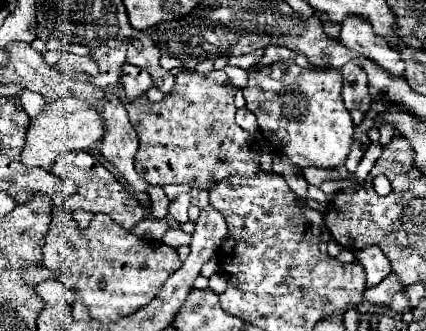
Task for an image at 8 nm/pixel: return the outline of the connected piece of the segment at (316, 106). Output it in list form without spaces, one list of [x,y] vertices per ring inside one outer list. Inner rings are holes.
[[[291,61],[289,65],[269,65],[269,69],[249,75],[243,95],[263,135],[281,155],[289,157],[299,169],[325,169],[345,163],[355,133],[355,123],[341,99],[341,85],[343,75],[333,67],[305,69]]]

